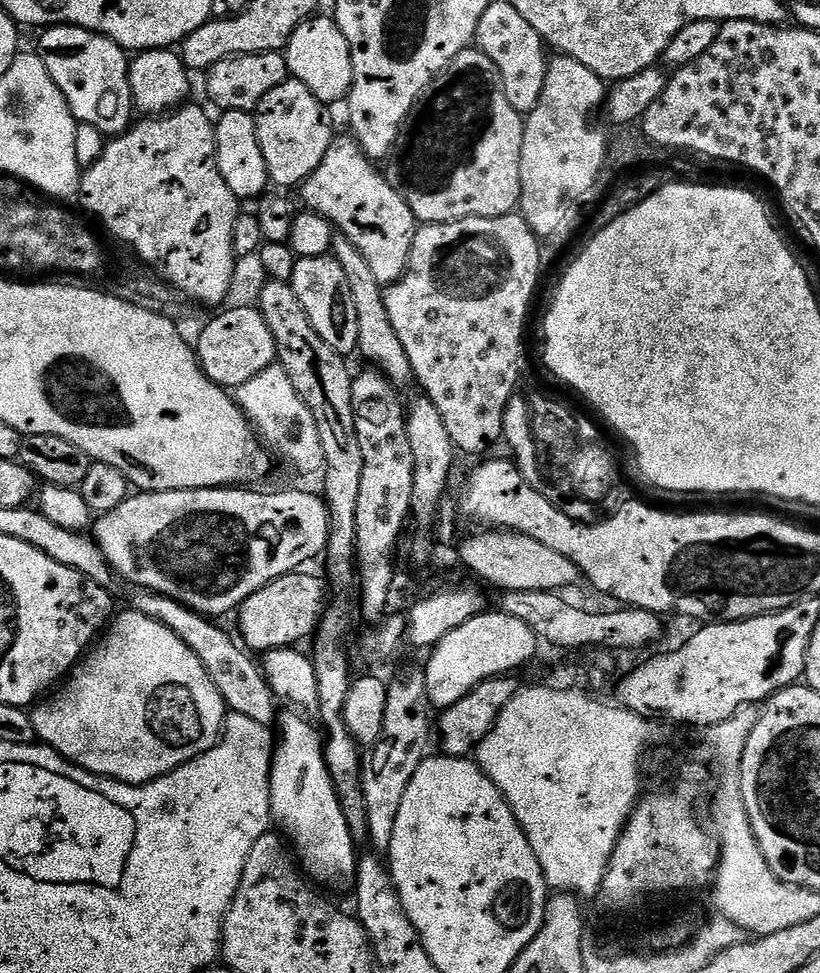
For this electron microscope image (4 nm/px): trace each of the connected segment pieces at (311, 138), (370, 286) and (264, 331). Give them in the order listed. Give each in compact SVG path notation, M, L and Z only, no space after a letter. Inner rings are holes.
M289 79L282 86L278 86L274 90L270 90L270 94L266 94L266 98L262 98L262 102L256 107L256 129L258 130L258 142L262 146L262 158L266 158L266 170L268 171L269 181L273 185L276 184L277 189L288 190L284 188L292 188L303 185L316 170L320 163L326 158L326 154L332 146L334 133L332 133L332 124L328 121L325 105L318 102L318 98L314 98L314 94L310 94L310 90L306 90L306 86L302 86L302 82Z
M343 238L337 239L334 244L336 261L346 270L346 282L350 282L350 294L354 298L354 310L358 310L358 352L364 355L368 362L379 368L397 389L404 390L409 383L413 383L410 358L406 358L406 349L395 332L394 326L390 326L390 314L386 314L388 303L384 301L385 289L374 278L374 270L370 268L370 262L362 256L360 251Z
M256 306L232 308L214 317L194 340L194 351L202 370L225 390L241 388L250 378L277 363L274 334L270 334L270 326L266 326L266 318Z

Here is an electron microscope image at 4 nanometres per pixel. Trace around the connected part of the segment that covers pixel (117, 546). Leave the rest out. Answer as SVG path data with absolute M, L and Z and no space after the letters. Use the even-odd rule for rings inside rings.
M225 486L223 488L191 488L190 490L178 490L177 492L140 492L139 494L129 495L126 502L122 502L122 506L118 506L118 510L113 512L105 512L95 521L94 524L94 540L100 547L100 553L110 562L110 566L122 579L125 585L134 588L145 588L148 592L157 592L166 598L174 598L174 602L182 602L187 608L193 608L196 612L200 612L203 616L209 618L221 618L227 612L235 613L240 605L246 602L251 595L254 595L260 588L266 587L268 583L274 582L275 579L282 578L283 575L288 575L291 572L303 569L304 564L311 562L315 556L323 557L328 547L328 534L330 531L330 521L328 519L328 505L319 495L316 496L312 492L251 492L251 487L248 486Z

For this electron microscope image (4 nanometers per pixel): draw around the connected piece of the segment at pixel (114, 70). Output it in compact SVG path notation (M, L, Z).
M68 24L49 26L39 36L38 55L50 78L54 78L58 90L62 90L75 120L94 126L108 138L127 132L134 123L134 105L128 77L129 53L110 38L85 28L71 28Z

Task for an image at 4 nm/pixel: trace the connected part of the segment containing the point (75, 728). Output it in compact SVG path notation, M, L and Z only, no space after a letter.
M124 610L124 613L119 616L120 613L111 621L110 627L103 633L102 639L95 645L94 650L89 651L81 659L75 671L71 673L70 679L67 681L68 689L58 693L53 700L45 699L43 702L37 703L31 709L30 715L37 737L60 756L65 756L72 764L86 769L87 772L93 772L95 776L106 776L110 780L120 780L123 784L149 784L150 781L157 780L159 776L165 776L168 772L182 767L186 762L193 760L195 756L209 752L222 735L226 709L222 694L218 694L218 686L214 686L214 682L210 682L210 674L206 674L200 659L186 646L186 642L182 642L182 638L178 638L178 634L166 630L166 626L154 622L141 612Z

